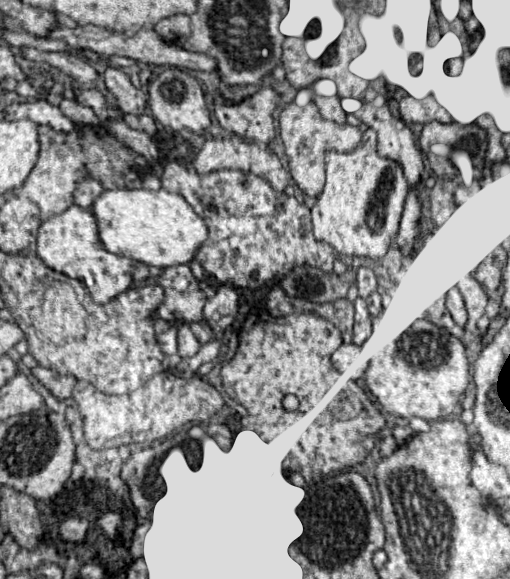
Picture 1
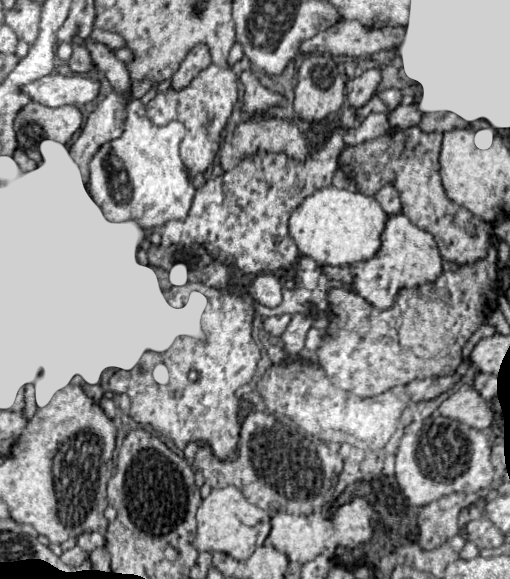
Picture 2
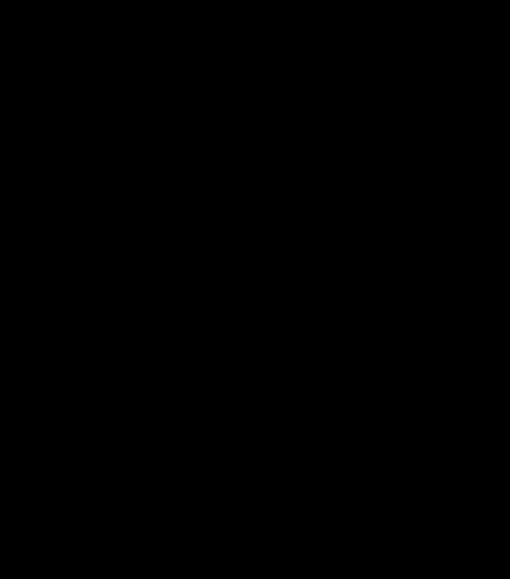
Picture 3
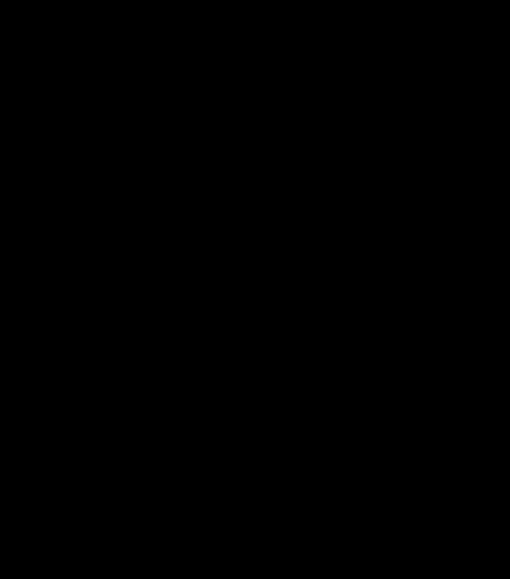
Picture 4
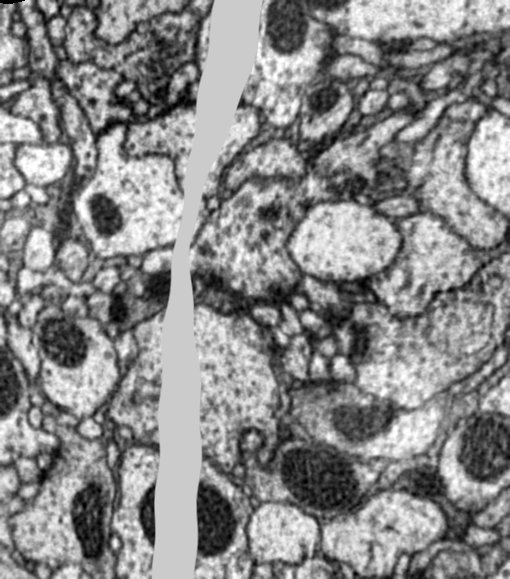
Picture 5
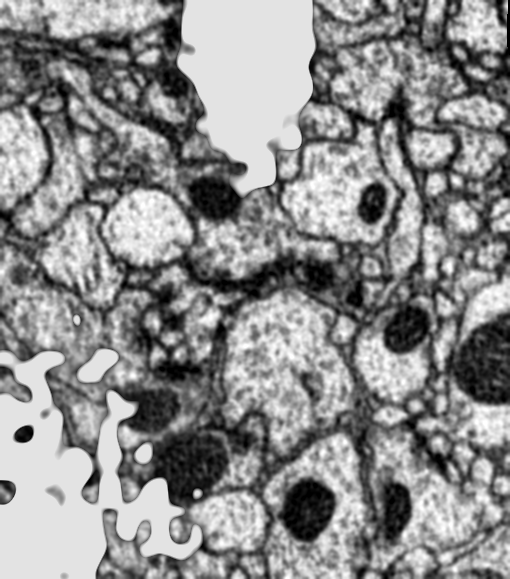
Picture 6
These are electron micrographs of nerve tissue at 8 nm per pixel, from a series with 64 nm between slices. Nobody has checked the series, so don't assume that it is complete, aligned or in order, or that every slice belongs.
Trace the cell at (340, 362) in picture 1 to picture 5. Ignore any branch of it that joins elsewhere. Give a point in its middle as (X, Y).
(125, 347)

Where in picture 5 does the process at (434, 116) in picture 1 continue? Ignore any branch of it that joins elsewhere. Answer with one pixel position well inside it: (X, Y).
(2, 128)

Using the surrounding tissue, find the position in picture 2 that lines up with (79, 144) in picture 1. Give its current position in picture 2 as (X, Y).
(403, 151)

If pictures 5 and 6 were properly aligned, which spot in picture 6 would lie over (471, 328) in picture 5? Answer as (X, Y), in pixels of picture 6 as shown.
(45, 325)

